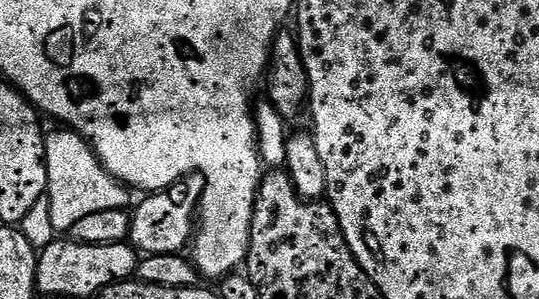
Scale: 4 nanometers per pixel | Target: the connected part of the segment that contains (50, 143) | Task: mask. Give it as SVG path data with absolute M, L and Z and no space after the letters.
M55 128L45 138L45 164L47 165L47 192L45 207L51 213L51 226L55 230L70 232L77 220L93 212L127 210L132 205L132 191L111 175L95 154L87 139L70 128Z

